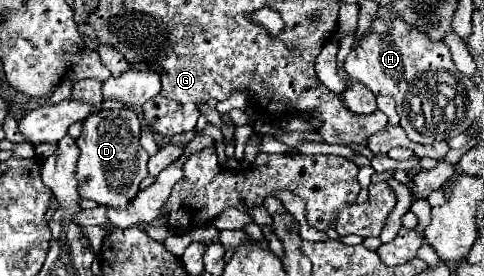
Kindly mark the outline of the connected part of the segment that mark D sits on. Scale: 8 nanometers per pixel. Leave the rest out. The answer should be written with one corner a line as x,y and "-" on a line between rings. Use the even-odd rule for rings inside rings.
133,109
101,111
83,121
83,131
77,137
81,149
77,181
83,199
93,199
97,205
107,205
111,209
127,209
139,193
139,183
147,177
149,155
139,143
139,131
141,121

